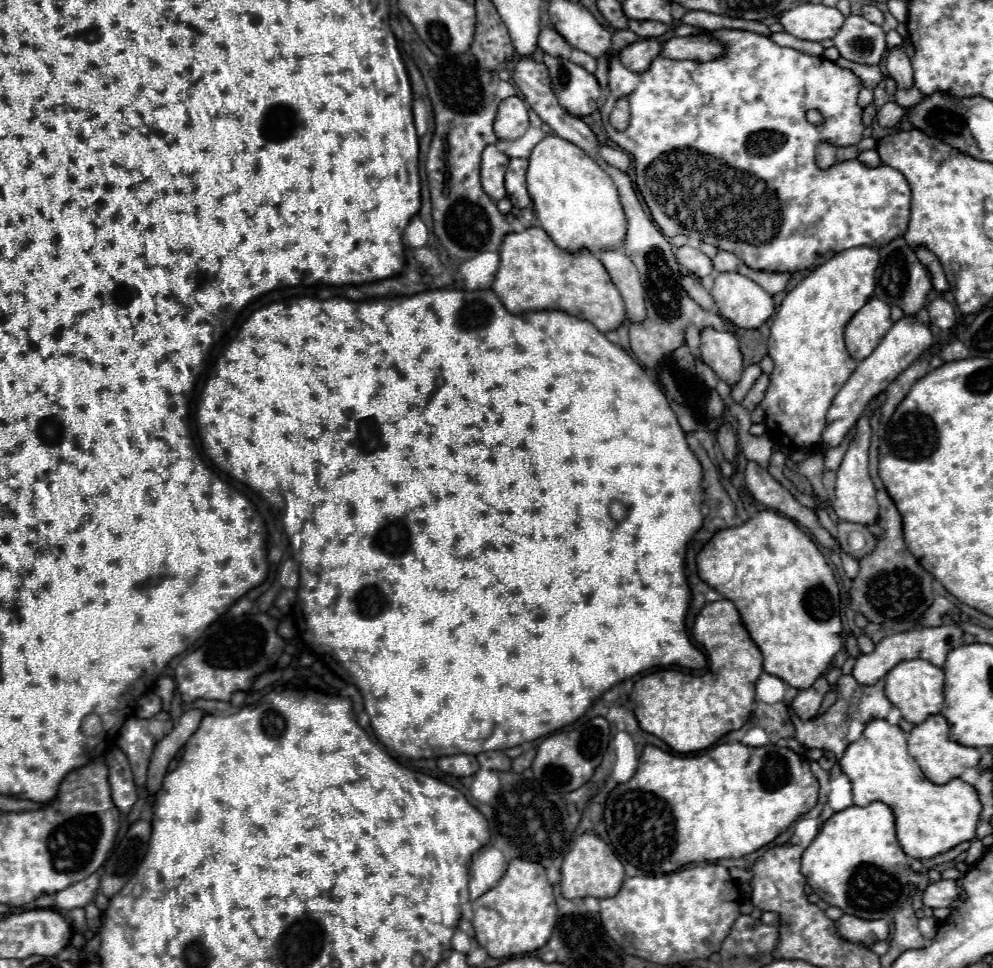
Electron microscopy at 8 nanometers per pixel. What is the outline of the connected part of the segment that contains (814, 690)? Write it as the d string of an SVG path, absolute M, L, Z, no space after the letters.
M820 677L810 689L804 689L804 691L798 691L796 699L792 701L792 709L794 713L802 719L802 721L810 721L818 715L820 711L820 705L822 705L822 699L824 695L828 693L830 685L826 681L825 677Z

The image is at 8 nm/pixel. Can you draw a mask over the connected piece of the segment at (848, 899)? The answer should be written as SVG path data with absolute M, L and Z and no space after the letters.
M874 801L866 807L848 807L844 811L834 813L820 829L816 839L808 845L802 855L802 875L814 893L824 899L828 905L842 909L848 915L860 919L888 919L896 913L910 897L912 887L908 883L908 875L912 873L908 865L908 857L898 845L896 829L894 829L894 813L886 803Z

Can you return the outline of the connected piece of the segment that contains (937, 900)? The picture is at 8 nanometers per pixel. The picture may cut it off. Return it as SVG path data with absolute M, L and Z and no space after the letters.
M936 881L924 891L924 905L928 907L950 907L960 895L956 881Z

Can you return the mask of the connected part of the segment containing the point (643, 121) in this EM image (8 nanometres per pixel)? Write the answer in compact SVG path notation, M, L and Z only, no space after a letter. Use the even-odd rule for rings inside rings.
M718 29L710 33L712 37L716 37L722 45L724 45L724 55L706 63L700 61L672 61L666 57L656 57L652 61L652 65L644 71L644 73L634 73L628 71L618 57L610 59L610 97L606 101L606 105L602 107L602 123L606 127L608 137L622 147L624 151L628 151L634 157L634 169L636 169L636 185L640 195L644 197L652 219L656 221L656 225L660 227L660 231L666 237L674 237L674 235L688 235L688 237L696 237L698 241L710 243L720 251L728 251L734 253L736 257L740 257L750 269L760 269L760 271L800 271L806 269L814 263L816 255L830 251L844 251L844 249L852 249L852 247L860 247L860 245L868 245L874 249L880 249L882 245L886 245L888 241L894 241L898 237L902 237L908 229L908 221L910 221L910 187L906 177L898 171L898 169L888 169L884 165L878 167L868 167L864 163L860 163L858 159L852 161L844 161L838 163L834 167L830 167L828 171L820 171L816 167L814 155L816 155L816 147L820 143L830 143L834 147L850 147L856 145L862 137L862 109L858 107L858 91L860 91L860 79L848 71L838 67L836 63L824 59L824 57L810 57L804 55L796 49L790 47L780 47L776 45L770 37L766 35L758 35L752 31L736 31L736 29ZM618 99L628 99L630 103L630 125L624 131L616 131L608 117L614 109L614 103ZM810 109L818 109L824 117L824 125L822 127L814 127L806 121L806 111Z

